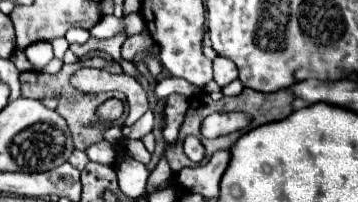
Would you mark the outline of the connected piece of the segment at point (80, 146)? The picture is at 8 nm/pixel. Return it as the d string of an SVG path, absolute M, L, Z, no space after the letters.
M83 58L83 60L75 62L75 64L63 64L61 72L57 72L57 74L45 74L45 72L33 72L33 70L31 70L31 72L21 72L21 96L39 98L39 100L43 100L43 98L55 98L55 100L57 100L57 112L67 120L69 130L71 130L71 134L73 134L75 148L77 148L77 150L87 150L91 144L105 140L103 134L105 134L105 130L107 130L107 126L103 126L101 122L97 122L95 108L97 108L103 100L107 100L107 98L126 98L121 92L83 94L83 92L75 90L75 88L69 84L69 76L71 76L77 68L81 68L81 66L95 66L95 68L105 68L105 70L111 68L111 72L113 72L113 70L117 70L117 72L121 70L121 66L119 66L117 62L107 62L107 60L103 60L103 58Z

